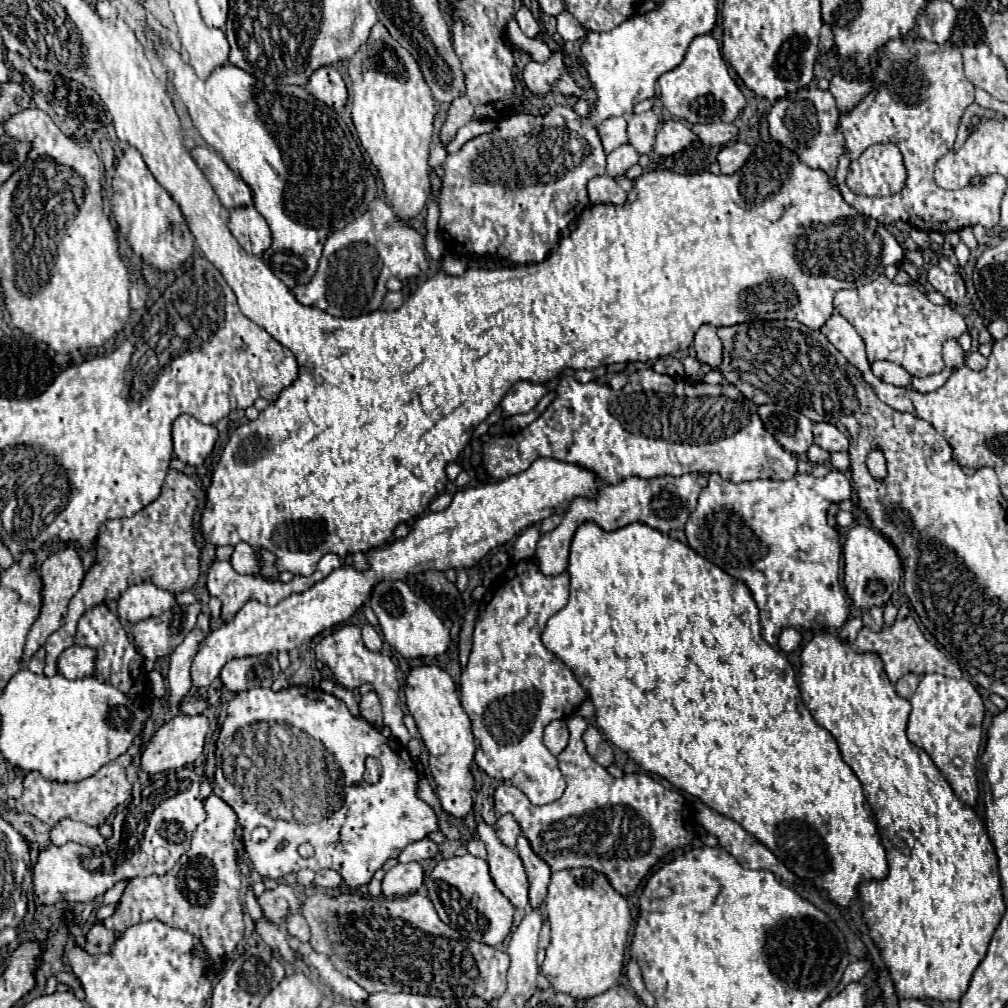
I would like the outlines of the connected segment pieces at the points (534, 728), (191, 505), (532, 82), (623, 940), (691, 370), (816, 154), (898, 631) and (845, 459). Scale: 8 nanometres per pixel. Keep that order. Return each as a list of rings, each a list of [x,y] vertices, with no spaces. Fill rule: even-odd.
[[[522,559],[510,567],[480,599],[472,651],[460,677],[460,701],[464,711],[470,715],[478,747],[484,751],[476,753],[474,761],[486,775],[500,781],[512,781],[534,805],[546,805],[560,799],[566,787],[556,757],[542,741],[544,727],[554,719],[574,715],[586,699],[586,691],[574,673],[554,653],[550,653],[540,639],[548,619],[568,603],[568,593],[570,575],[566,571],[560,575],[542,575],[536,559]]]
[[[170,469],[162,495],[140,509],[136,515],[130,519],[110,519],[100,527],[100,533],[96,537],[96,561],[86,573],[80,591],[72,597],[68,615],[64,625],[52,633],[46,641],[46,667],[44,675],[52,677],[58,673],[58,657],[64,649],[74,645],[74,635],[76,635],[76,625],[78,619],[90,609],[104,605],[112,599],[118,599],[120,593],[140,581],[152,581],[162,589],[172,591],[174,595],[192,589],[198,583],[200,575],[200,547],[196,545],[194,539],[194,517],[196,509],[200,505],[200,489],[198,485],[186,477],[180,471]]]
[[[554,53],[554,55],[548,59],[548,63],[530,61],[530,63],[524,67],[522,81],[524,81],[524,85],[528,87],[530,93],[534,93],[536,97],[544,97],[544,95],[550,91],[550,85],[562,75],[562,71],[564,71],[562,55],[560,55],[560,53]]]
[[[578,867],[578,869],[564,869],[552,873],[552,881],[548,885],[546,895],[546,911],[548,911],[548,923],[550,923],[550,945],[546,947],[546,959],[542,963],[542,971],[548,977],[550,985],[556,991],[568,993],[574,999],[586,999],[600,995],[608,991],[622,975],[622,963],[624,963],[624,949],[628,945],[628,931],[632,927],[632,913],[622,895],[614,891],[606,875],[600,871],[594,871],[590,867]]]
[[[684,357],[682,363],[684,363],[686,375],[688,375],[690,379],[696,379],[696,381],[702,381],[702,379],[704,379],[704,371],[702,371],[702,365],[700,365],[698,359],[694,359],[694,357]]]
[[[804,87],[794,95],[778,99],[774,103],[774,107],[768,113],[768,131],[776,143],[782,143],[782,147],[796,151],[802,163],[806,163],[812,169],[826,171],[832,187],[838,189],[834,171],[838,167],[838,159],[846,153],[842,131],[838,131],[838,119],[840,119],[840,113],[836,109],[836,101],[830,91]]]
[[[908,615],[906,619],[896,619],[892,625],[884,627],[882,631],[872,631],[868,627],[862,627],[856,641],[852,643],[852,647],[858,651],[858,653],[864,653],[864,651],[876,651],[882,661],[884,661],[884,667],[886,667],[886,673],[890,677],[892,683],[896,683],[902,675],[906,673],[918,673],[918,675],[924,675],[924,673],[942,673],[946,677],[954,677],[954,679],[960,679],[962,677],[962,671],[960,671],[959,665],[946,655],[937,645],[934,645],[924,637],[924,633],[920,631],[916,619],[912,615]]]
[[[832,453],[830,455],[830,463],[832,463],[834,469],[838,469],[842,473],[846,473],[850,469],[850,457],[848,457],[848,453]]]

